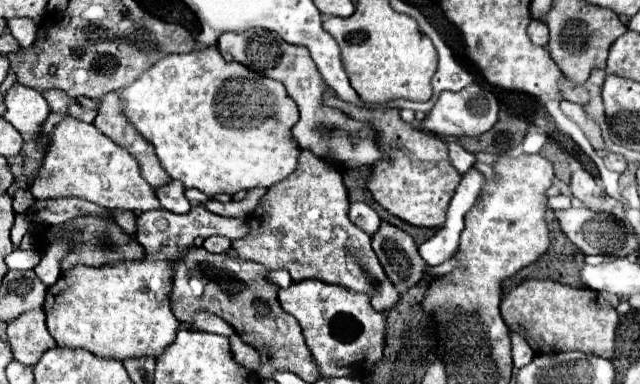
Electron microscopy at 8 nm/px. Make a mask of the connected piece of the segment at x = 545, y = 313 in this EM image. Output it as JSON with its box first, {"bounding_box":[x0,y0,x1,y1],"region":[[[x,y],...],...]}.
{"bounding_box":[500,280,618,358],"region":[[[526,280],[508,292],[500,304],[504,322],[534,348],[534,352],[598,352],[598,356],[612,358],[618,328],[618,312],[598,292],[590,288],[572,288],[554,280]]]}

